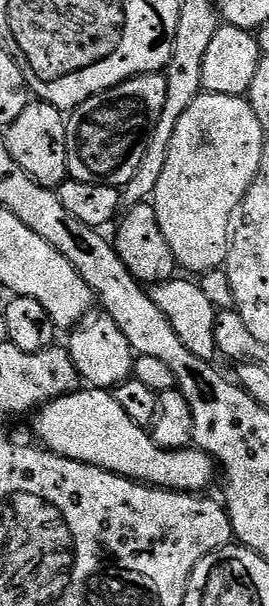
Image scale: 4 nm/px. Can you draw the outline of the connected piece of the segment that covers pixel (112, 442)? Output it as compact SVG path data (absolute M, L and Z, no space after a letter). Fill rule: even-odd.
M80 388L42 406L34 417L35 433L40 437L38 440L42 448L86 465L108 469L110 473L148 487L203 491L214 477L216 480L217 466L208 453L198 447L162 449L148 430L137 427L137 423L125 415L121 403L117 403L117 399L108 390Z

